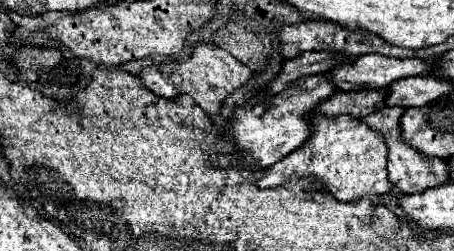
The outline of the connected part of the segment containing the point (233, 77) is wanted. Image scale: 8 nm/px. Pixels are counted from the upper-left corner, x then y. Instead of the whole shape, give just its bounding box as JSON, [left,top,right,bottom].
[140,42,252,114]

